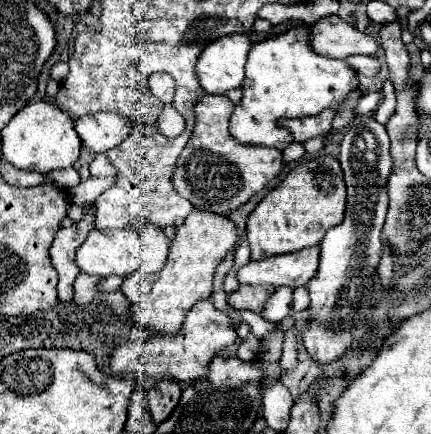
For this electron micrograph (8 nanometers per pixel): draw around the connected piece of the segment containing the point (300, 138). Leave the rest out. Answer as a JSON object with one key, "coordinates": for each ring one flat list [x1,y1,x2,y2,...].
{"coordinates":[[344,102,338,104,336,108,326,108,326,112,320,112,318,116,304,116,304,118,286,120,286,128,290,130,290,134,294,136,296,142,304,142,314,136,326,136,330,132,330,124,332,124,334,114,342,106,344,106]]}

